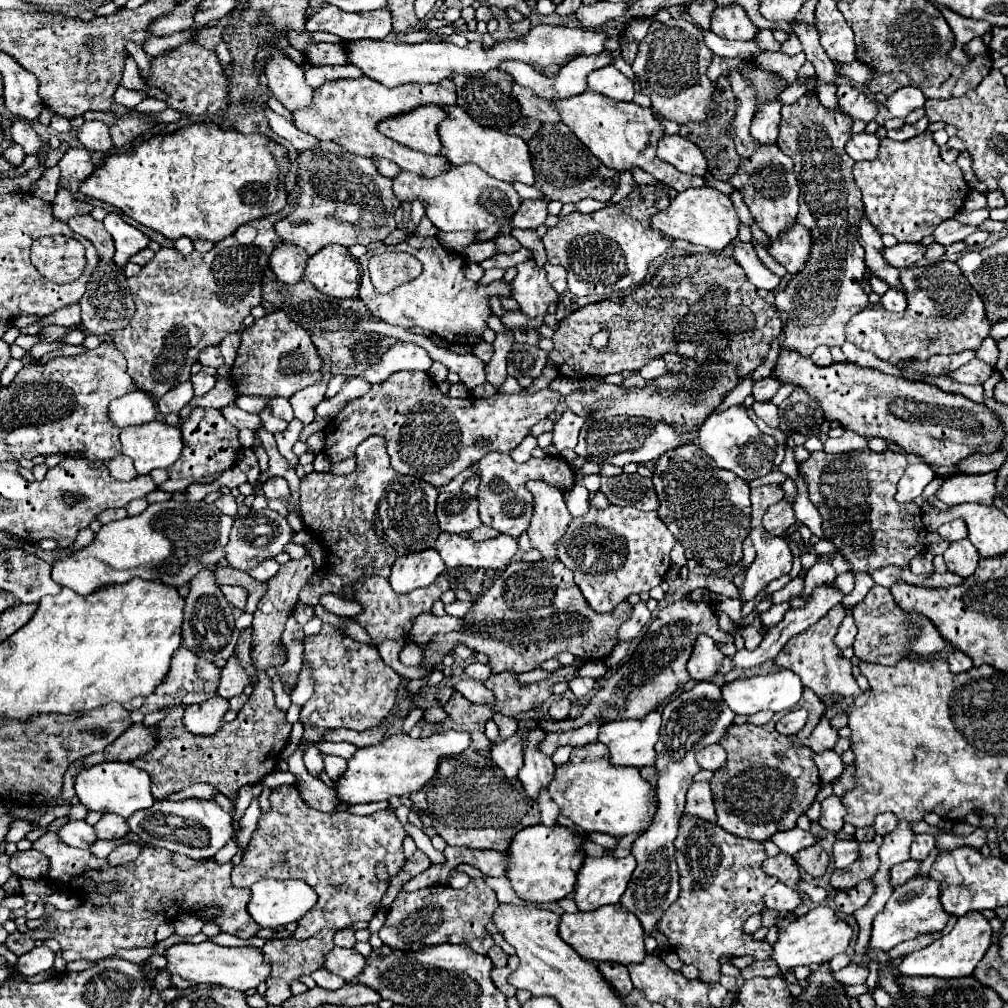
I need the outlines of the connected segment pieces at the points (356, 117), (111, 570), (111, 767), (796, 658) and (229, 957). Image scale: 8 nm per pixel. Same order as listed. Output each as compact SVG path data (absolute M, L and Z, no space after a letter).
M368 76L356 80L334 80L314 90L312 108L294 112L294 124L302 132L312 134L318 140L340 144L350 154L364 156L364 158L388 158L406 172L414 172L422 178L432 178L448 170L450 164L444 156L426 156L386 138L378 130L382 118L394 118L424 104L438 104L438 106L456 104L456 84L452 80L442 80L438 84L408 84L408 86L388 88Z
M158 502L138 516L126 516L100 528L88 548L60 558L52 566L52 580L86 596L108 584L122 584L130 578L162 580L170 586L190 582L198 570L214 568L224 560L224 546L234 518L222 514L214 504L204 502Z
M102 762L76 776L76 796L88 810L114 812L122 818L130 818L136 810L150 808L154 798L150 794L150 778L144 770L130 766L128 762Z
M838 604L824 618L820 618L814 626L810 626L806 632L792 638L774 660L776 666L796 672L802 678L802 684L806 688L812 688L814 694L824 702L830 702L834 698L858 698L864 694L860 686L856 684L856 680L852 678L852 664L834 646L834 636L842 618L844 618L844 608Z
M180 942L166 950L166 968L172 974L172 984L176 988L190 988L194 984L218 984L234 990L250 990L258 988L258 984L266 982L268 974L272 972L272 964L266 962L264 954L256 946L240 946L240 948L226 948L214 942L202 944L188 944Z

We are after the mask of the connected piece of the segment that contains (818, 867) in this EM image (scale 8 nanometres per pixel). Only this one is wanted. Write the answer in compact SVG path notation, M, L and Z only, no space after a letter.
M820 846L804 848L794 858L796 858L796 864L800 864L800 868L804 868L804 872L814 876L814 878L818 878L818 876L822 876L826 872L828 854Z

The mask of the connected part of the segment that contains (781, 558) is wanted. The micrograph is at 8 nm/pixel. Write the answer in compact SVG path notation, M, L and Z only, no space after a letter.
M760 527L753 528L749 537L752 538L752 544L756 548L756 558L746 572L740 590L742 600L752 600L768 586L768 582L780 578L782 574L788 574L794 562L794 556L784 536L772 538L763 527Z

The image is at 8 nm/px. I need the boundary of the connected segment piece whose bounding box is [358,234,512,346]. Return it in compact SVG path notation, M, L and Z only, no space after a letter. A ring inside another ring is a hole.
M412 234L396 246L380 246L376 250L368 250L358 262L362 268L358 296L362 298L366 308L372 312L372 316L376 316L382 322L402 326L406 330L412 326L424 328L432 334L438 334L440 338L444 338L450 344L476 346L478 342L482 342L484 340L482 334L488 330L488 318L492 316L490 298L492 296L510 298L510 290L512 290L512 284L506 280L494 280L486 286L466 280L466 276L464 276L466 260L462 258L462 254L446 250L438 242L438 238L424 238L424 236ZM382 252L408 252L422 262L424 270L418 278L414 278L408 284L402 284L400 288L392 290L390 294L378 294L368 276L368 260L374 254L382 254Z

